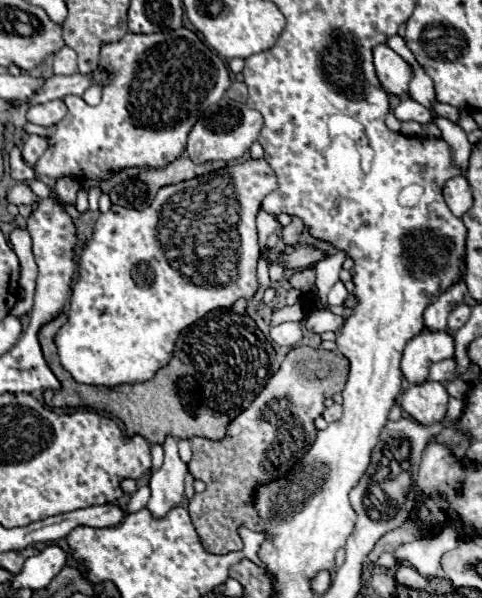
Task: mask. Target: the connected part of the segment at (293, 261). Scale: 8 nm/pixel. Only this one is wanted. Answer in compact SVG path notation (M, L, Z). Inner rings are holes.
M293 245L293 247L287 247L287 251L279 253L279 261L285 263L285 267L289 269L303 269L303 267L311 267L319 261L323 261L327 255L311 245Z

